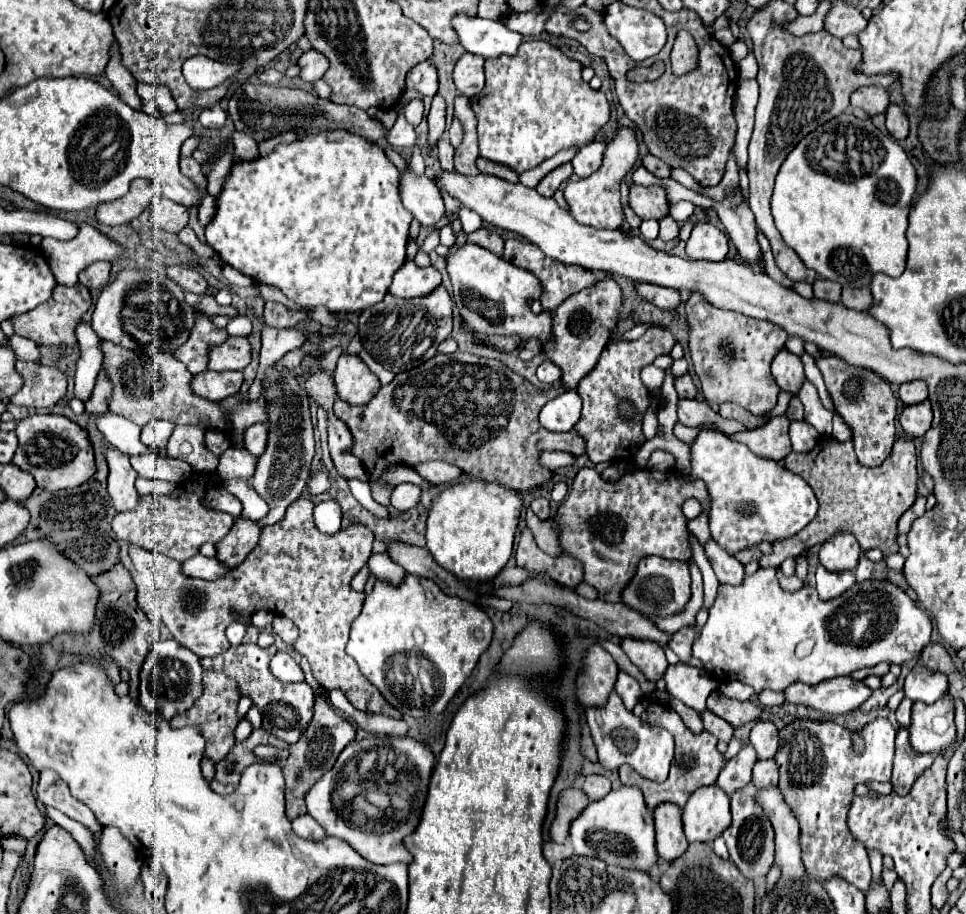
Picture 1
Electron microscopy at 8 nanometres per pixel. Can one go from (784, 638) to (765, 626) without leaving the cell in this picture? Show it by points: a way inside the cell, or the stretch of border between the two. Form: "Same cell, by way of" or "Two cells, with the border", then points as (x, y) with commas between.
Same cell, by way of (770, 635)

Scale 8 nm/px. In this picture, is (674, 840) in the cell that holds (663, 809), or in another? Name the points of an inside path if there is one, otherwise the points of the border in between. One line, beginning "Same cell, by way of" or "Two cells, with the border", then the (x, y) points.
Same cell, by way of (664, 828), (670, 842)

